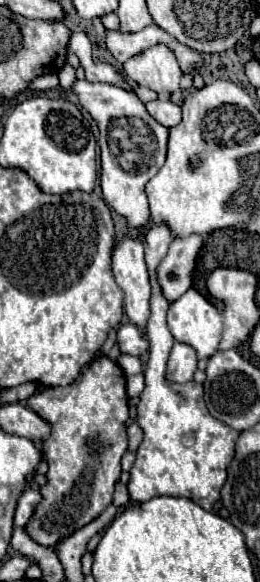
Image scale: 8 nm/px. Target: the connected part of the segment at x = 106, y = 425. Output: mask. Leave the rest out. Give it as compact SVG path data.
M99 356L85 370L81 382L73 386L57 386L45 388L43 392L35 392L33 396L29 396L27 404L53 426L51 438L43 442L43 454L49 464L47 484L41 488L43 500L31 516L27 532L35 542L43 546L55 546L55 540L59 540L59 536L67 536L67 532L75 532L75 528L89 524L113 500L113 488L121 474L121 456L127 452L125 422L129 420L129 406L125 392L125 376L115 362L111 362L107 356Z

